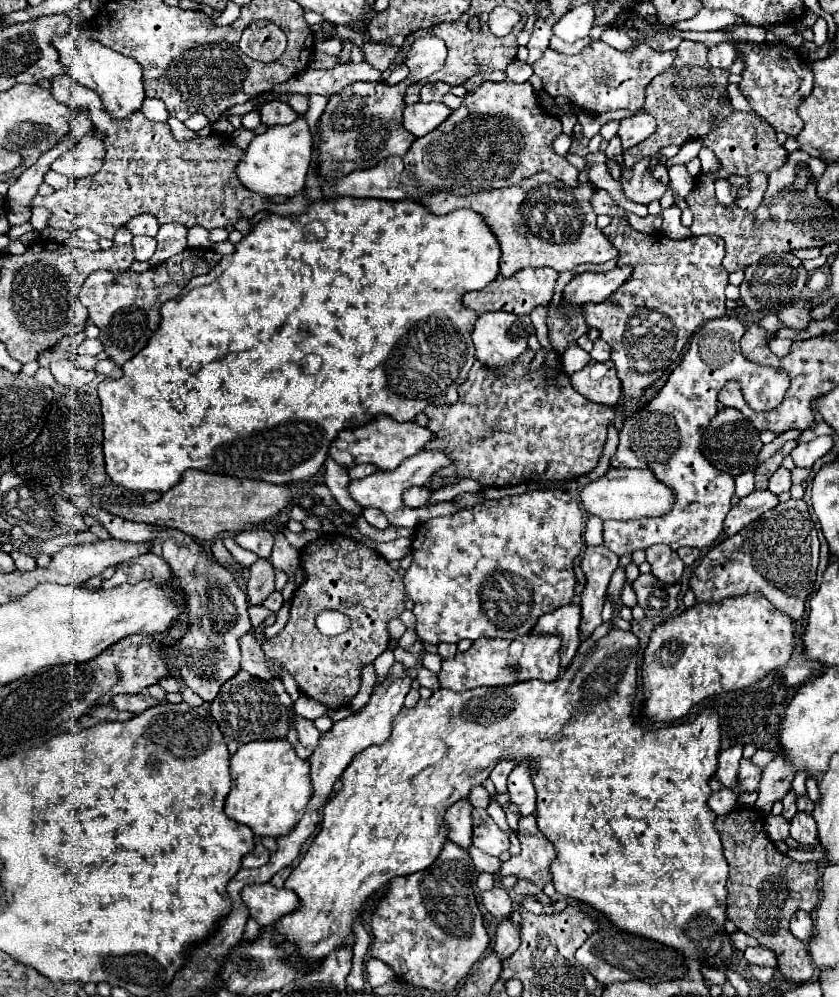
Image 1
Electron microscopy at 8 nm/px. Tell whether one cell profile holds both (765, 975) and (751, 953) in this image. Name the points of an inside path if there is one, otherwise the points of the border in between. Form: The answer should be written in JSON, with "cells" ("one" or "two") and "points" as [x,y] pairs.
{"cells":"two","points":[[747,964],[777,968]]}

